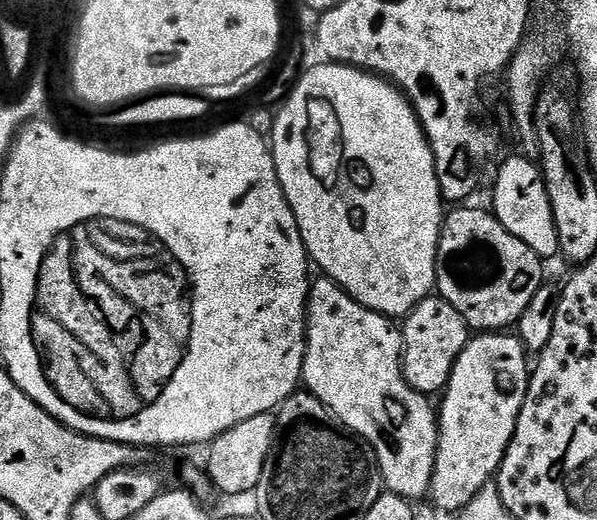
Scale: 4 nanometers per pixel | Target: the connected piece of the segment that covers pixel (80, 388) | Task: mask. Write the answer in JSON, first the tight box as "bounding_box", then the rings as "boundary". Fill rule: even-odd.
{"bounding_box":[27,231,191,423],"boundary":[[[55,231],[51,243],[47,243],[43,255],[39,255],[31,311],[27,311],[27,335],[31,335],[31,347],[35,347],[35,360],[41,361],[39,372],[43,374],[43,383],[51,387],[51,395],[55,395],[63,407],[71,407],[75,415],[83,415],[83,419],[91,419],[91,423],[131,423],[131,419],[139,419],[139,415],[151,411],[151,407],[167,395],[171,383],[175,383],[175,375],[179,375],[183,363],[191,359],[191,351],[176,343],[161,321],[134,307],[98,274],[79,275],[74,257],[67,255],[63,238],[60,231]]]}

